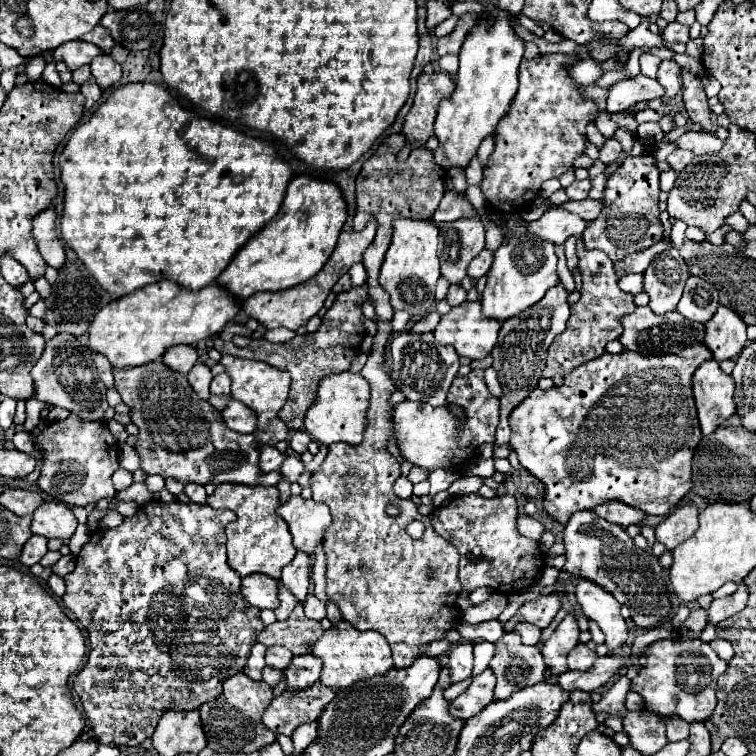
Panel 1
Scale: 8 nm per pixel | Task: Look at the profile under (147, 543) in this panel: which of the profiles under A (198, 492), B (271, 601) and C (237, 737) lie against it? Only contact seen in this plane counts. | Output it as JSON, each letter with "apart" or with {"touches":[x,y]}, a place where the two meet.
{"A":{"touches":[199,503]},"B":{"touches":[245,597]},"C":{"touches":[222,688]}}

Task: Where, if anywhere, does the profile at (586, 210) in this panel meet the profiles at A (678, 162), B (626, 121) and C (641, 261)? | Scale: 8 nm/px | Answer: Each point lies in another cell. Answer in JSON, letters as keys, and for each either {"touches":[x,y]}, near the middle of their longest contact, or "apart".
{"A":"apart","B":"apart","C":"apart"}

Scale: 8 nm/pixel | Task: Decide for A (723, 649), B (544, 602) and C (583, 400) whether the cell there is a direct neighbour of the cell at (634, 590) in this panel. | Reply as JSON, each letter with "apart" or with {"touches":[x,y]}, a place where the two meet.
{"A":"apart","B":"apart","C":{"touches":[576,512]}}

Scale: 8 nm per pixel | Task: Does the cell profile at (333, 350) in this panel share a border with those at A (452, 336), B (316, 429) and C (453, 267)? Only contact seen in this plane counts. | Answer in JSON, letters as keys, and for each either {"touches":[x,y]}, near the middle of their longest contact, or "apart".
{"A":"apart","B":{"touches":[315,391]},"C":"apart"}

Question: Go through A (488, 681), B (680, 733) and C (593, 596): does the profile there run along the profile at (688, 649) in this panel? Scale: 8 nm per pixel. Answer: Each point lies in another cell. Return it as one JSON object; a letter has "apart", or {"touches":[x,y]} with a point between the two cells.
{"A":"apart","B":{"touches":[678,716]},"C":"apart"}

